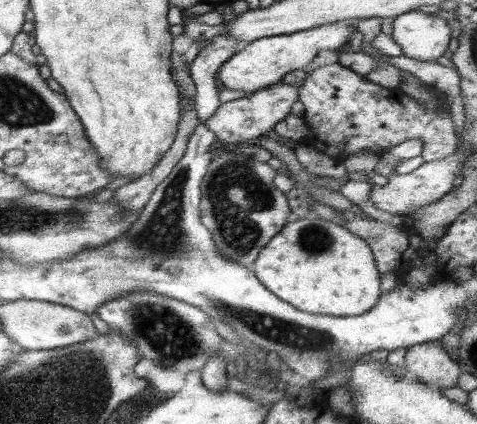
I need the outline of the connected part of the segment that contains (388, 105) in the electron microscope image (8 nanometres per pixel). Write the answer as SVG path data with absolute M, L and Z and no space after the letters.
M340 62L330 65L320 65L314 70L308 71L304 83L298 87L298 100L305 109L303 120L309 132L303 142L312 145L317 151L333 157L337 161L345 161L349 155L356 153L376 153L400 145L407 139L420 139L423 143L421 152L424 161L431 162L450 157L456 152L458 138L454 132L451 110L446 107L432 110L421 106L414 98L408 96L398 88L386 89L384 86L372 83L366 76L362 76Z

